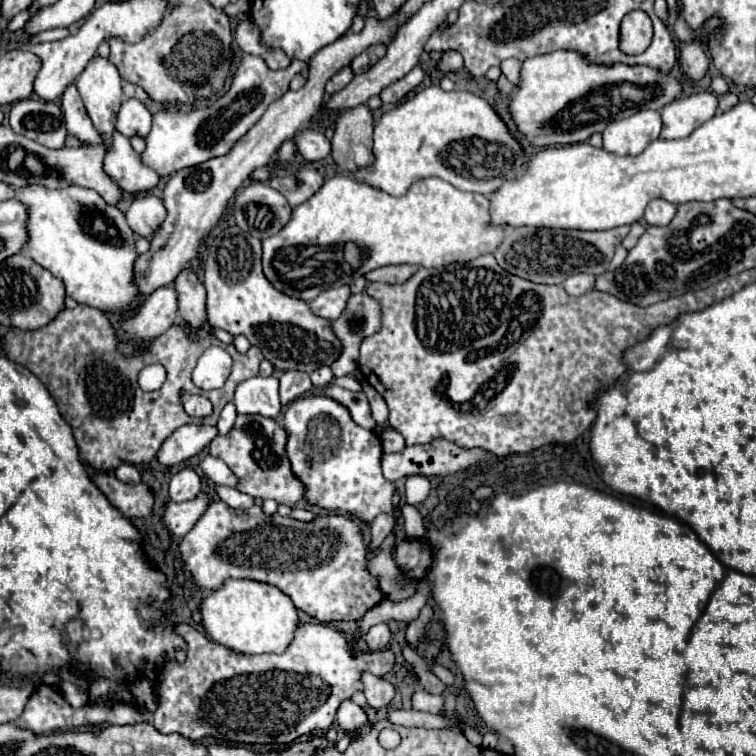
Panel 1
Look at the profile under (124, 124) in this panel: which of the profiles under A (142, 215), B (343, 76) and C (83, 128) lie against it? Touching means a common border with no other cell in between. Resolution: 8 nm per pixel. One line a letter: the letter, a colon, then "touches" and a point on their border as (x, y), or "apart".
A: apart
B: apart
C: apart

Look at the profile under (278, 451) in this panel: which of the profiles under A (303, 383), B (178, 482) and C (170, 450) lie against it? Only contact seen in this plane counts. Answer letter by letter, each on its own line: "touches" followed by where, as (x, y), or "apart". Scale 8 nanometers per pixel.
A: apart
B: apart
C: touches (210, 441)

